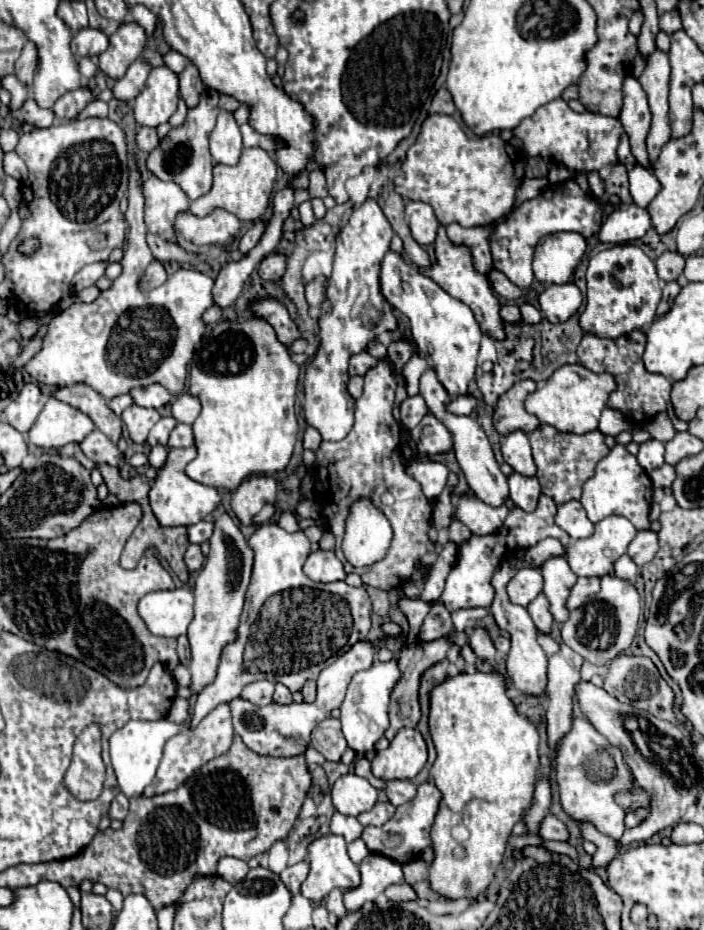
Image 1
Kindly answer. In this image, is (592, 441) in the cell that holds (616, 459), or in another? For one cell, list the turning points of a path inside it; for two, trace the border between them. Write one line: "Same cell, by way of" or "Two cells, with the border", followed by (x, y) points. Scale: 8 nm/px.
Two cells, with the border (580, 501), (583, 484), (593, 476), (595, 466), (597, 466), (599, 460), (607, 456), (610, 449)

